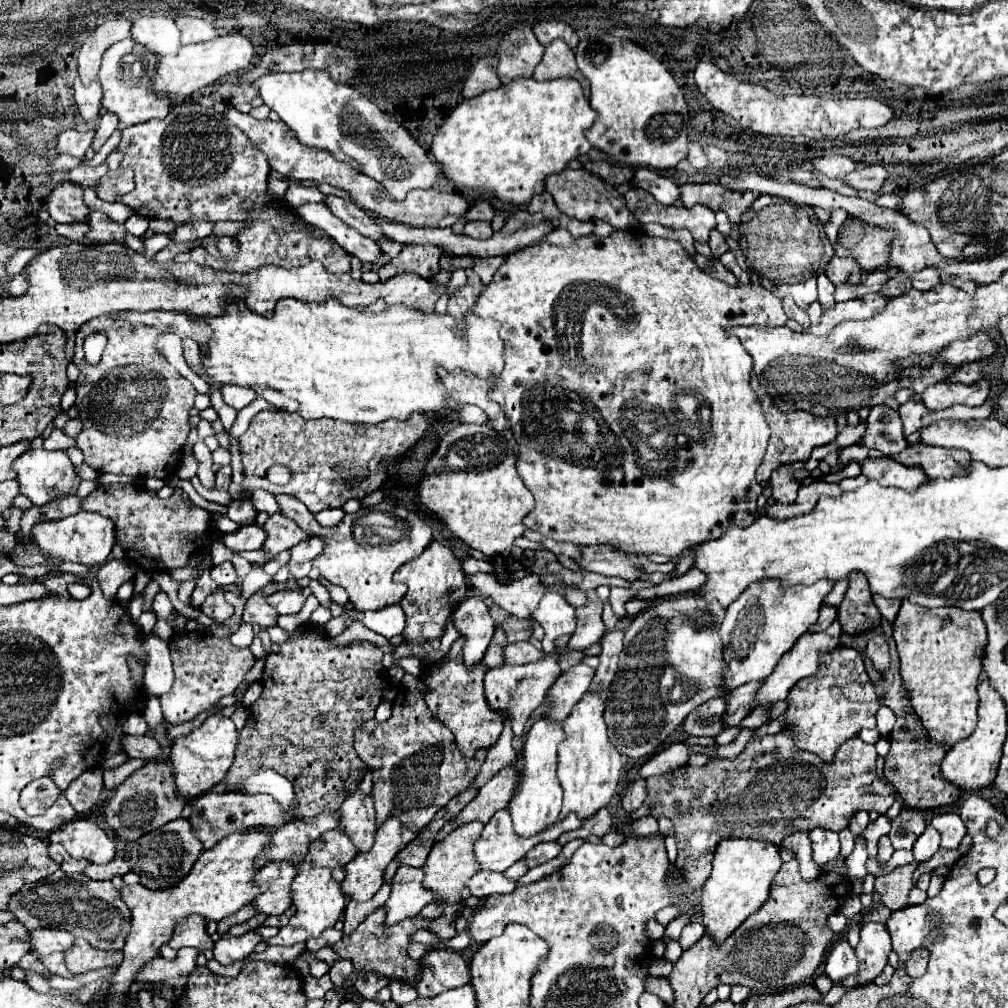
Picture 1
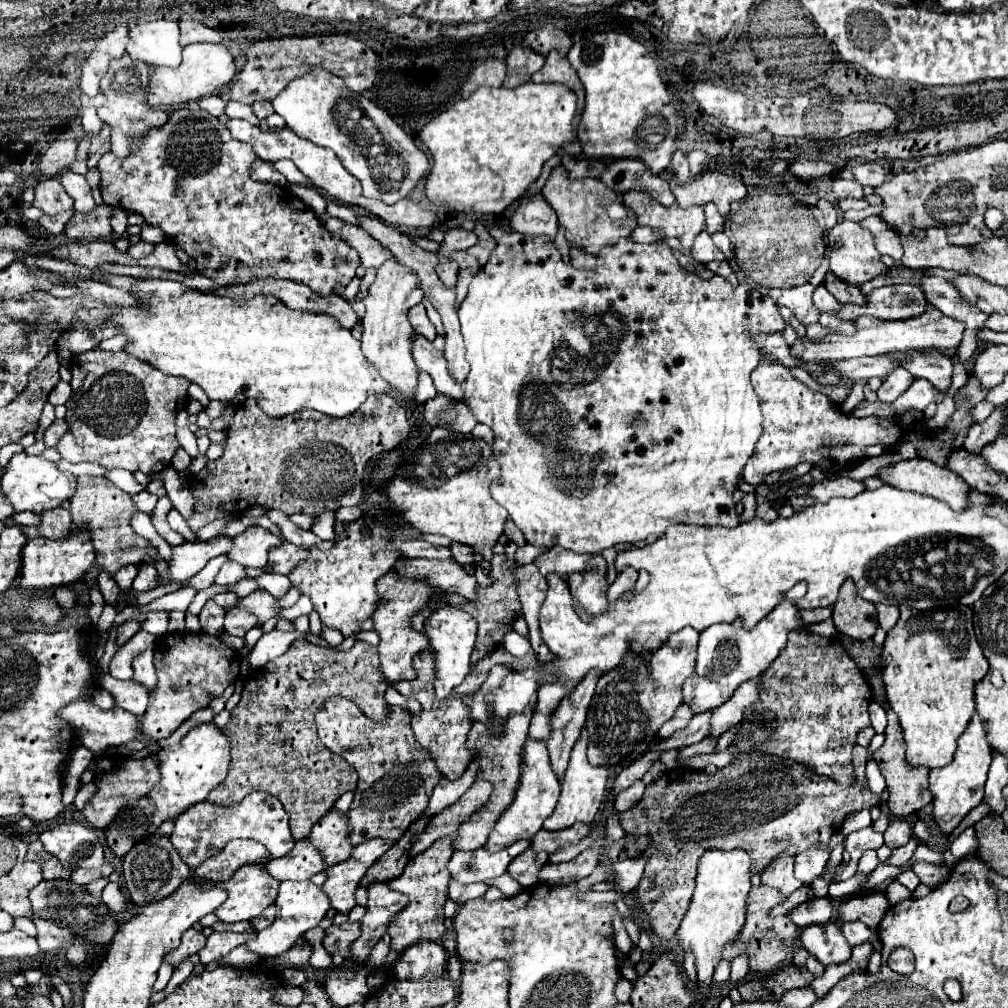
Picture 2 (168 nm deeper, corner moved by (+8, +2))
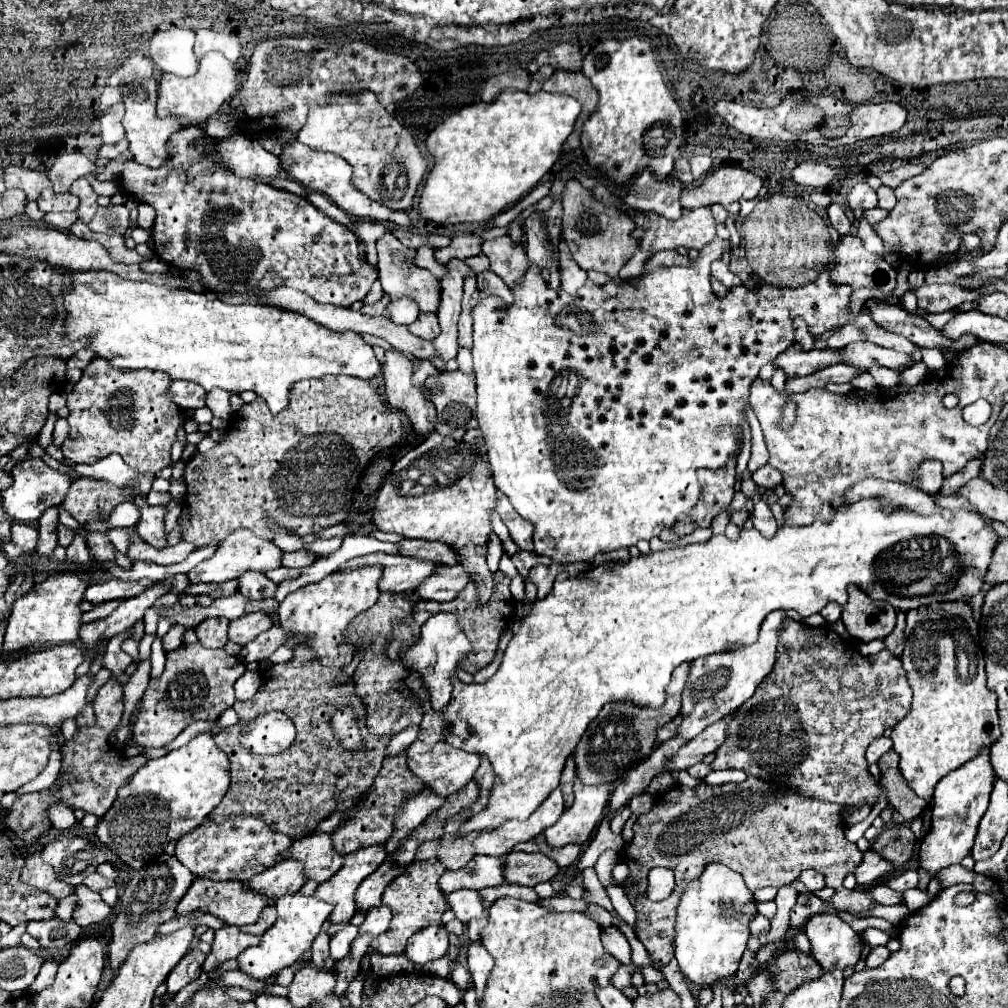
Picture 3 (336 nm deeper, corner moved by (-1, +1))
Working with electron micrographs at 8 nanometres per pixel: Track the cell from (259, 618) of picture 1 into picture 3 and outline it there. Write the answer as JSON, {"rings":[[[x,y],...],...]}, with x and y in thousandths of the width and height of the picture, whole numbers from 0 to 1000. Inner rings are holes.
{"rings":[[[261,605],[249,607],[227,617],[227,635],[237,641],[243,641],[245,637],[255,633],[259,627],[267,625],[269,621],[271,621],[271,615],[265,607]]]}

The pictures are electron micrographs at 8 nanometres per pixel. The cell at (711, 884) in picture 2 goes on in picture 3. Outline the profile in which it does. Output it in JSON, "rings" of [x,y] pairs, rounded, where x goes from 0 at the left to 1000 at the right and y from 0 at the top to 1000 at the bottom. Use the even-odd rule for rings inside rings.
{"rings":[[[703,857],[695,871],[678,885],[672,899],[668,942],[678,968],[691,978],[707,978],[717,970],[729,968],[749,905],[751,899],[737,869],[717,857]]]}

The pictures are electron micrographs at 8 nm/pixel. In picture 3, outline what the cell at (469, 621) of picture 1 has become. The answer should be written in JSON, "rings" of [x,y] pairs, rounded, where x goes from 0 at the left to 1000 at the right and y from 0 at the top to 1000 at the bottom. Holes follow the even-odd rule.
{"rings":[[[434,609],[428,611],[420,621],[418,621],[418,629],[416,633],[408,639],[402,641],[398,645],[398,659],[404,667],[414,667],[418,669],[420,681],[426,685],[426,694],[428,694],[428,702],[432,706],[438,706],[447,692],[447,677],[453,675],[451,665],[455,665],[455,655],[459,655],[463,649],[467,647],[467,639],[461,631],[461,627],[457,625],[457,621],[453,619],[453,611],[451,609]]]}

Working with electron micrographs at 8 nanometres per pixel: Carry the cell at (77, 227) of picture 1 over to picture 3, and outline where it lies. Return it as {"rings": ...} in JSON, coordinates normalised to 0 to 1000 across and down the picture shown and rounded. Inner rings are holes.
{"rings":[[[57,210],[57,212],[45,212],[43,214],[43,220],[57,226],[57,228],[63,228],[66,230],[68,224],[76,218],[76,210]]]}

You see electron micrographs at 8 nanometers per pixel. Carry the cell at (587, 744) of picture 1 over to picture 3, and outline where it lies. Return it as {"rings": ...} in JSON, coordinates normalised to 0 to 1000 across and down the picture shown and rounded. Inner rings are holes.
{"rings":[[[570,774],[570,796],[557,812],[541,823],[541,835],[547,841],[561,837],[578,837],[584,833],[588,821],[598,812],[598,804],[604,794],[602,780],[578,780],[576,774]]]}

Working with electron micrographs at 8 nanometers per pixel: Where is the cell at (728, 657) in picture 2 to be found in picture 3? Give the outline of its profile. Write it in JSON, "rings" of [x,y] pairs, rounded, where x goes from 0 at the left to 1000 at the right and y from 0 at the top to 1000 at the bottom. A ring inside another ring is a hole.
{"rings":[[[769,605],[761,609],[757,615],[757,621],[753,625],[753,633],[749,639],[733,643],[729,647],[721,649],[707,649],[701,653],[691,653],[684,661],[684,671],[676,688],[676,710],[678,716],[672,724],[672,730],[678,734],[689,732],[695,724],[705,720],[707,716],[719,712],[721,708],[727,708],[737,696],[741,696],[749,683],[757,677],[757,673],[767,665],[769,659],[769,647],[773,637],[773,621],[779,613],[777,605]]]}

